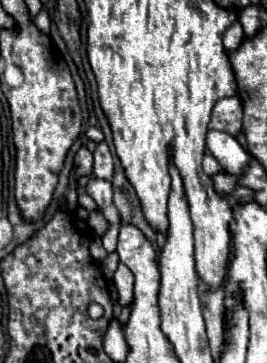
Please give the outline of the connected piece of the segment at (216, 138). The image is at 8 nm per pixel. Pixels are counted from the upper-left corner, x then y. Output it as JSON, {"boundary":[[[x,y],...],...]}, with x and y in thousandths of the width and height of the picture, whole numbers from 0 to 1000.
{"boundary":[[[790,355],[775,366],[775,410],[828,449],[828,460],[858,466],[858,460],[888,455],[888,482],[903,482],[933,466],[940,427],[903,405],[903,394],[873,372],[858,372],[843,361]]]}

